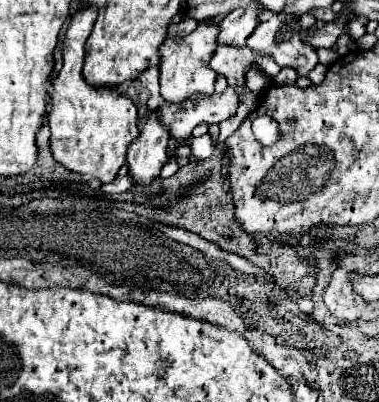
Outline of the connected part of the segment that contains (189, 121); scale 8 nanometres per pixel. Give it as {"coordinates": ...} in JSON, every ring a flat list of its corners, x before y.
{"coordinates":[[228,87,222,95,198,97,198,101,186,101,184,105,162,105,156,109,156,117,170,131,170,139,186,139,192,135,192,129,200,123,220,123,230,119,236,113,238,95]]}

